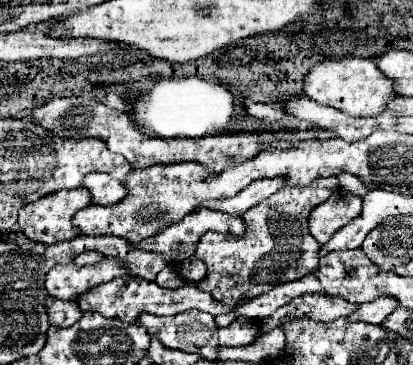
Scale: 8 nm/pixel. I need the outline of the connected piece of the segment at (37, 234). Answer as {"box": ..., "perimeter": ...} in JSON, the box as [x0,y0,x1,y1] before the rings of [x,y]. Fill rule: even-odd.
{"box":[19,188,91,244],"perimeter":[[[85,188],[59,190],[59,192],[43,196],[37,202],[25,204],[19,210],[19,226],[29,240],[41,242],[41,244],[53,244],[53,242],[63,242],[63,240],[69,240],[69,238],[77,238],[77,236],[81,236],[81,230],[77,230],[77,226],[73,226],[73,216],[89,204],[91,204],[91,194]]]}

